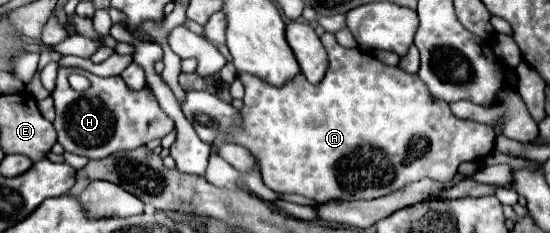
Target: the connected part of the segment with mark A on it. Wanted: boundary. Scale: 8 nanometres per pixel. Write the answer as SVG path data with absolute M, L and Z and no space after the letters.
M326 32L320 40L328 54L328 70L316 86L304 76L294 76L284 86L272 86L252 74L238 74L238 80L246 90L244 106L240 108L242 122L220 134L214 142L214 146L220 146L220 142L234 140L248 148L260 160L264 184L274 192L300 194L314 202L354 200L350 196L380 198L384 194L356 192L390 194L422 178L450 182L462 162L484 160L494 150L494 130L474 120L456 118L444 100L430 94L418 74L408 74L398 66L384 66L372 54L358 48L342 48L334 34Z

